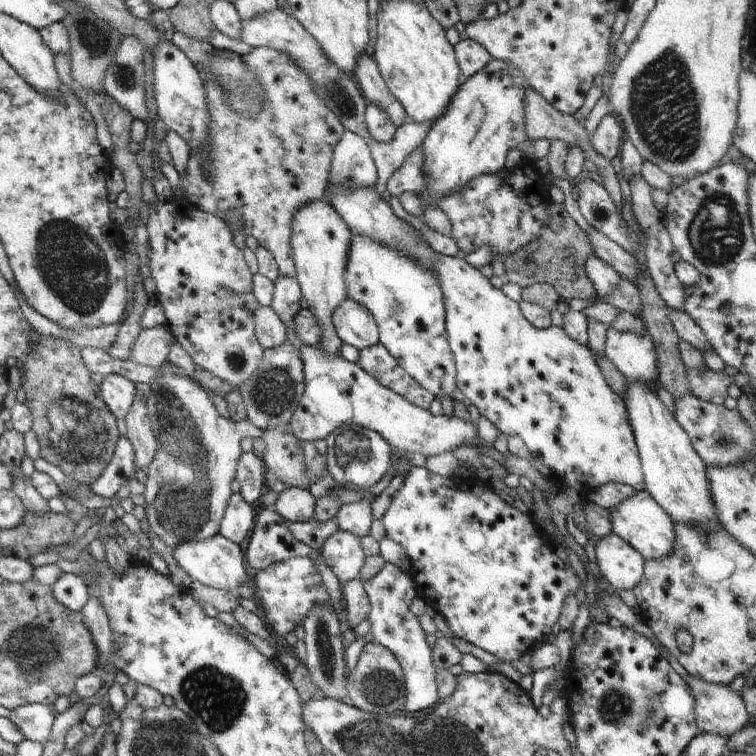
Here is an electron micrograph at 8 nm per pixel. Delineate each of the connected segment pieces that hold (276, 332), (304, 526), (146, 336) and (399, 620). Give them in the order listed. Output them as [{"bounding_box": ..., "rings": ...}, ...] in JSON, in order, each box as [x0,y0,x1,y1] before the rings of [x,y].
[{"bounding_box":[255,306,286,350],"rings":[[[260,306],[255,310],[255,335],[264,350],[286,343],[286,331],[284,323],[271,306]]]},{"bounding_box":[285,518,339,552],"rings":[[[335,518],[326,522],[312,519],[308,522],[293,523],[285,520],[285,525],[296,540],[313,548],[315,552],[319,552],[324,541],[339,529]]]},{"bounding_box":[130,324,175,368],"rings":[[[167,324],[142,329],[131,348],[130,361],[133,363],[160,368],[166,361],[175,338]]]},{"bounding_box":[363,563,442,715],"rings":[[[385,563],[384,568],[364,581],[363,585],[371,604],[367,620],[372,626],[370,632],[374,642],[385,646],[396,657],[405,676],[406,696],[402,711],[413,715],[433,708],[442,698],[437,691],[436,668],[431,648],[426,643],[426,633],[420,627],[417,616],[410,612],[412,598],[417,595],[410,574],[392,563]]]}]

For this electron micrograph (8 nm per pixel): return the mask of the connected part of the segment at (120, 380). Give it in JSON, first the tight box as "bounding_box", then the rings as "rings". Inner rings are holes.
{"bounding_box":[100,375,135,419],"rings":[[[120,375],[103,377],[100,396],[117,419],[125,418],[135,399],[135,384]]]}

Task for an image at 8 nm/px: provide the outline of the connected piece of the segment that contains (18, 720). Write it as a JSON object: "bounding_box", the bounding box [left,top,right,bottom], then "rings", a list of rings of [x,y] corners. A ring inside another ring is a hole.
{"bounding_box":[8,703,56,745],"rings":[[[30,703],[11,710],[8,718],[20,729],[24,739],[43,745],[50,740],[56,715],[50,705]]]}

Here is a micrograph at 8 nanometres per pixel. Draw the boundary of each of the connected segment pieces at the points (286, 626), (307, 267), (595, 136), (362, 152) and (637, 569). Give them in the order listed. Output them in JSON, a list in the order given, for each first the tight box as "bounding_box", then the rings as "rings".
[{"bounding_box":[254,557,333,638],"rings":[[[309,557],[289,558],[258,571],[254,576],[254,588],[254,600],[260,609],[261,619],[274,638],[294,632],[312,609],[330,606],[333,610],[322,577]]]},{"bounding_box":[290,199,353,356],"rings":[[[326,199],[310,201],[293,212],[293,216],[290,244],[301,296],[306,299],[308,309],[314,313],[321,326],[323,335],[320,348],[339,356],[343,342],[336,334],[332,315],[347,297],[344,273],[353,232]]]},{"bounding_box":[589,112,622,161],"rings":[[[613,112],[606,115],[589,138],[593,149],[609,161],[618,154],[622,144],[622,128],[612,115]]]},{"bounding_box":[327,130,377,188],"rings":[[[345,130],[340,142],[334,146],[327,178],[327,188],[348,179],[365,187],[374,187],[377,168],[366,141],[356,133]]]},{"bounding_box":[595,534,645,590],"rings":[[[617,534],[599,539],[595,553],[603,578],[615,589],[632,590],[642,580],[645,558]]]}]

